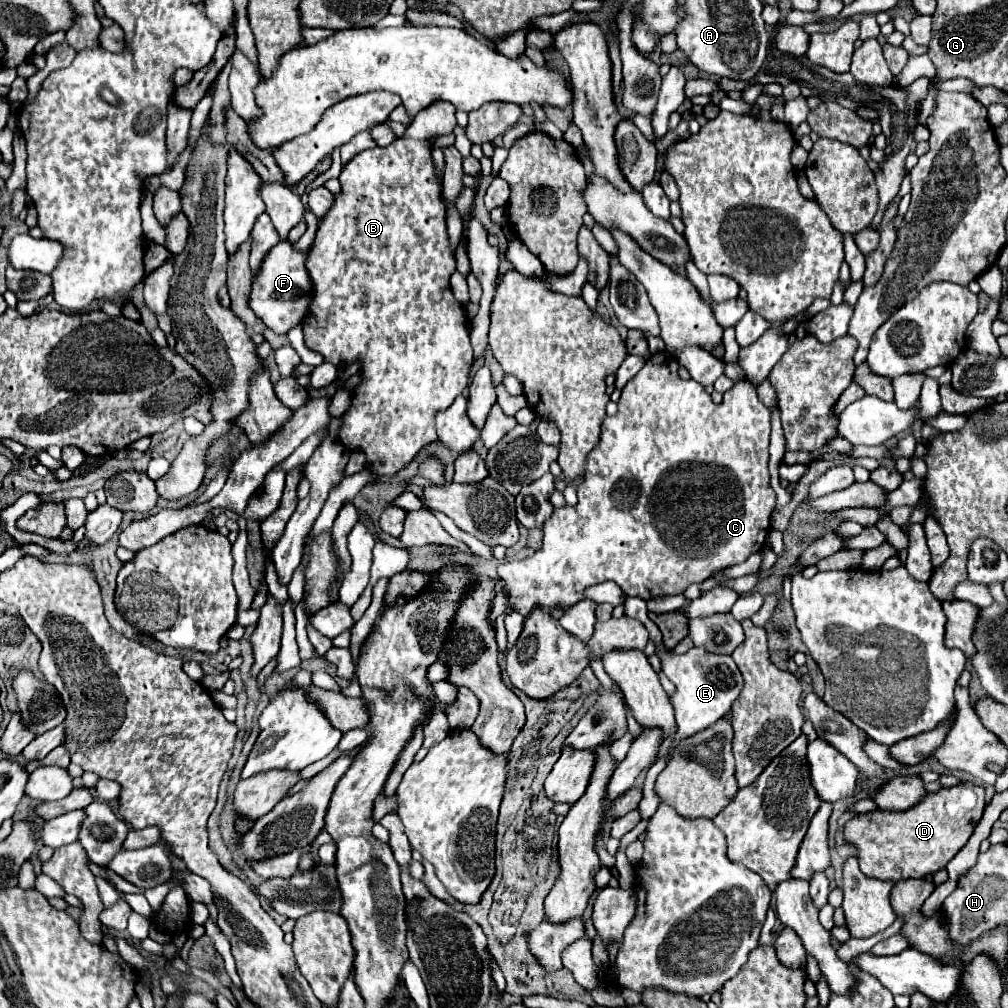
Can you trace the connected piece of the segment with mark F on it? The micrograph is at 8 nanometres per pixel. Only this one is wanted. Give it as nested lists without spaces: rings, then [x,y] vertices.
[[[279,242],[273,246],[273,250],[269,250],[265,262],[261,262],[261,270],[253,276],[249,306],[255,316],[275,334],[285,334],[289,328],[301,324],[307,314],[311,302],[311,280],[305,270],[305,258],[307,254],[295,252],[289,242]]]

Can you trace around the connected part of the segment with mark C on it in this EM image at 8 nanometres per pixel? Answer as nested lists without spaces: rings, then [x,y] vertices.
[[[659,352],[655,354],[645,366],[629,380],[621,392],[619,398],[619,410],[613,418],[601,422],[601,438],[597,448],[589,452],[589,458],[585,462],[585,474],[583,482],[577,488],[579,502],[577,506],[563,506],[557,508],[551,518],[543,526],[543,544],[541,548],[529,556],[523,558],[521,562],[503,562],[497,568],[499,580],[503,582],[503,590],[509,598],[509,610],[519,612],[527,616],[531,610],[545,606],[551,612],[555,610],[565,610],[571,608],[573,604],[585,600],[585,588],[601,584],[605,580],[613,580],[621,586],[625,596],[637,596],[637,598],[655,598],[655,596],[671,596],[671,594],[681,594],[689,584],[699,584],[713,576],[719,570],[725,570],[729,566],[745,562],[751,554],[761,552],[765,538],[771,528],[771,512],[775,508],[775,492],[769,484],[769,432],[771,432],[771,420],[769,420],[769,408],[763,406],[763,402],[757,398],[755,386],[747,380],[737,382],[729,392],[723,394],[721,404],[713,404],[711,396],[703,390],[699,382],[693,380],[681,380],[677,374],[677,358],[669,352]]]

